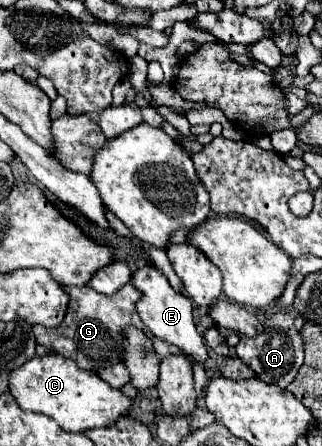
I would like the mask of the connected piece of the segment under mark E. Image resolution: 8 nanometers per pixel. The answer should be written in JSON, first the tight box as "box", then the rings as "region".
{"box":[132,267,208,365],"region":[[[142,267],[132,275],[132,285],[142,291],[142,299],[138,301],[136,309],[140,313],[142,323],[152,331],[154,337],[172,343],[176,347],[182,349],[182,353],[186,355],[186,359],[196,365],[196,363],[206,363],[208,361],[208,351],[204,345],[204,339],[200,337],[200,333],[196,331],[196,325],[192,321],[192,303],[184,293],[178,293],[172,289],[172,285],[168,283],[166,275],[160,273],[156,267]]]}

